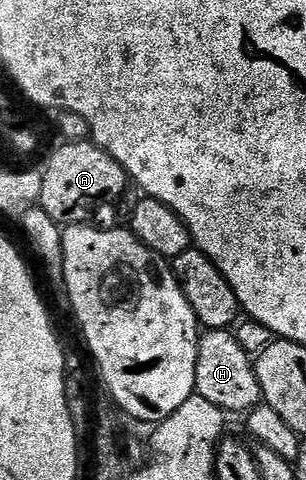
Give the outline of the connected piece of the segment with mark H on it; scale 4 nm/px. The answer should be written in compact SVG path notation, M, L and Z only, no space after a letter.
M206 330L198 338L195 381L197 382L196 394L211 401L211 405L218 412L242 411L242 413L248 413L253 408L262 406L262 393L254 360L244 351L232 330Z

